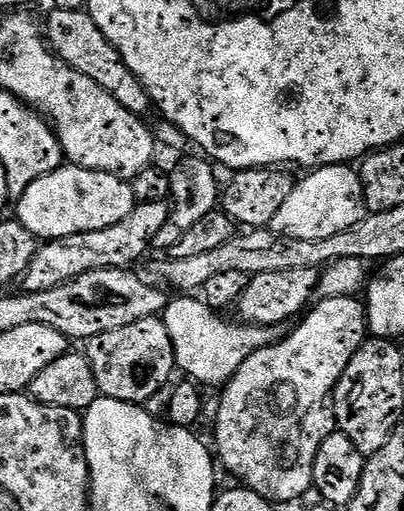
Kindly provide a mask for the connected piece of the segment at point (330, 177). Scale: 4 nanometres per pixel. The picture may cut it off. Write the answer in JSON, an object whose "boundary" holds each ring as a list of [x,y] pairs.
{"boundary":[[[348,165],[317,167],[309,170],[304,180],[297,182],[292,192],[274,213],[270,230],[273,235],[290,237],[294,241],[326,241],[334,233],[346,233],[358,225],[366,214],[364,183]]]}

